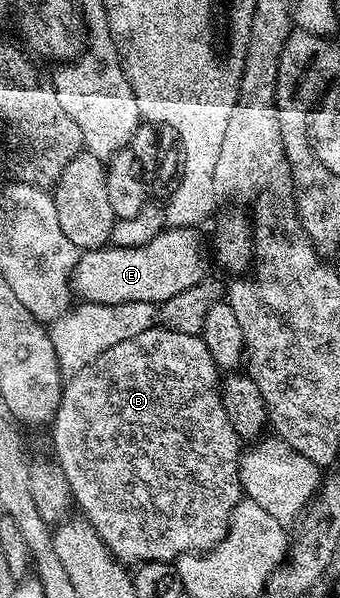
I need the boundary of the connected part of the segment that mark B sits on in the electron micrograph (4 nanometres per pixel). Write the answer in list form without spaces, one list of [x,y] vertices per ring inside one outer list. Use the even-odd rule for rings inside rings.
[[[154,325],[141,335],[115,345],[80,375],[82,375],[81,378],[75,380],[69,387],[67,385],[62,392],[57,418],[51,427],[54,451],[52,454],[70,478],[76,502],[80,508],[82,505],[85,509],[84,516],[103,537],[113,556],[126,565],[172,564],[183,555],[204,553],[219,546],[229,532],[233,511],[241,504],[243,498],[241,487],[243,446],[241,447],[242,440],[234,429],[223,403],[220,392],[221,370],[215,365],[205,340],[200,335],[177,332],[164,325]]]

